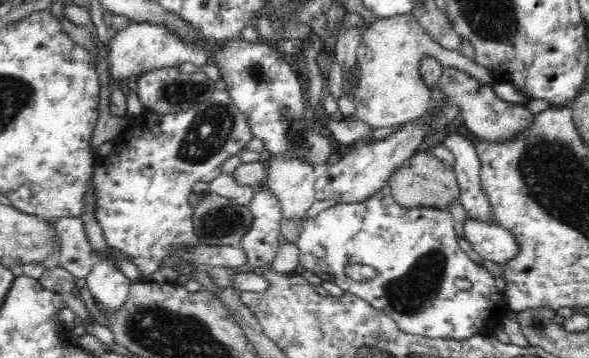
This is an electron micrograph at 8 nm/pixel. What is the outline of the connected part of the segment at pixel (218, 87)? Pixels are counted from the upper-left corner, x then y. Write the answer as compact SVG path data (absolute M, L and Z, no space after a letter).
M191 63L179 66L181 74L205 73L214 84L215 90L209 102L203 106L193 107L190 111L157 115L149 110L143 110L140 115L130 117L128 127L113 140L115 152L107 155L103 162L94 166L93 215L103 229L110 249L117 249L129 262L139 269L140 278L149 280L150 276L160 269L163 258L170 254L171 246L193 246L198 244L193 232L193 211L187 203L187 197L195 182L211 182L221 175L221 164L230 156L239 155L246 149L252 139L251 121L244 113L239 112L229 99L227 87L220 76L219 68L213 63L196 67Z

